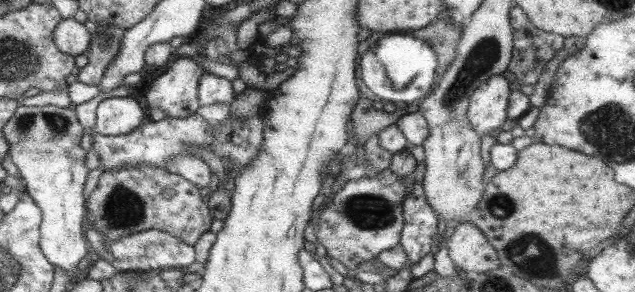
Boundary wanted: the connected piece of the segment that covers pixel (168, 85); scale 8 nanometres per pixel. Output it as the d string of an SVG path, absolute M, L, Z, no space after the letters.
M181 57L165 73L152 79L146 101L172 118L186 118L196 113L201 106L198 82L205 71L191 57Z

